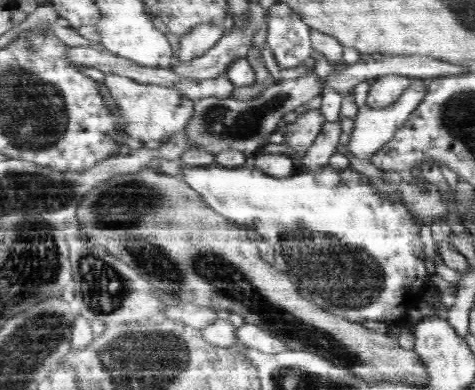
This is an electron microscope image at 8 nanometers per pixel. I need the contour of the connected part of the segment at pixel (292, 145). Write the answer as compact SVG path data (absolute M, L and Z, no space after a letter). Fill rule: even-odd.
M319 109L309 110L299 115L292 124L285 124L282 142L290 148L291 159L299 166L305 157L307 148L321 132L325 119Z

